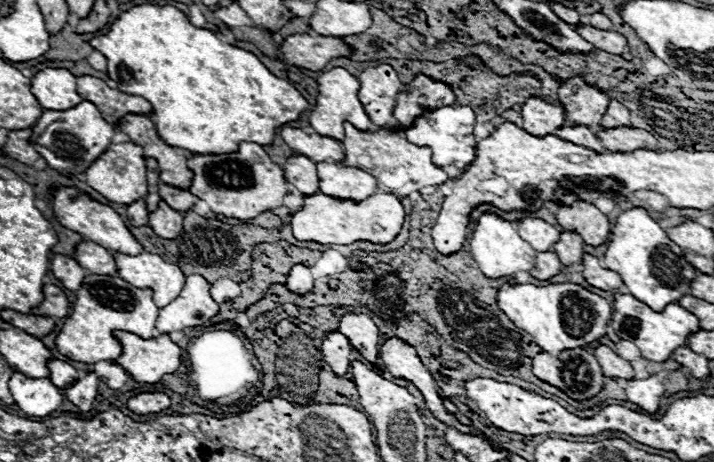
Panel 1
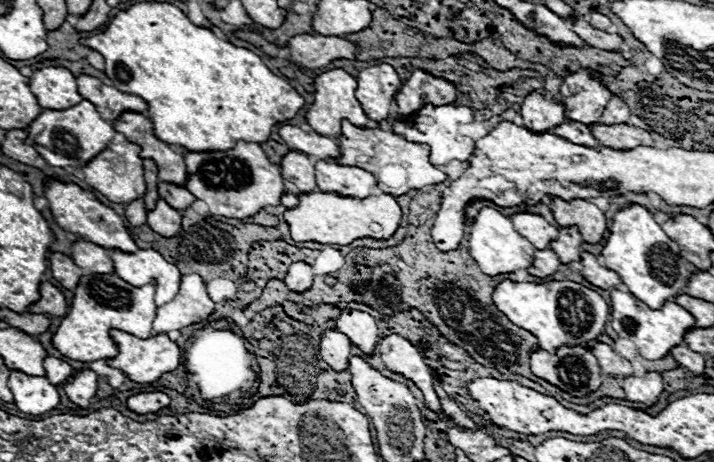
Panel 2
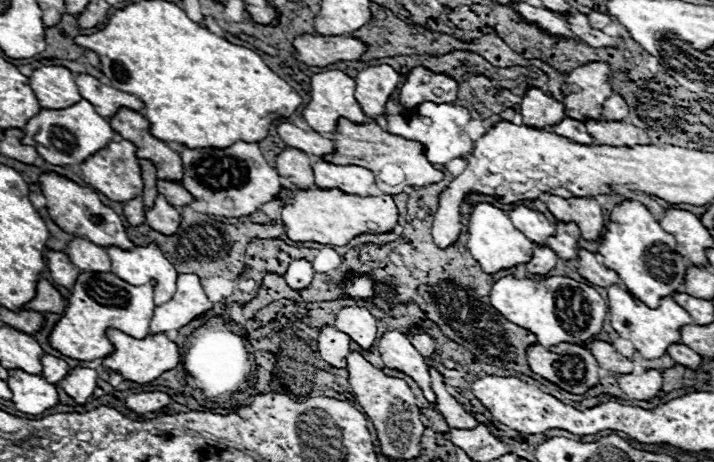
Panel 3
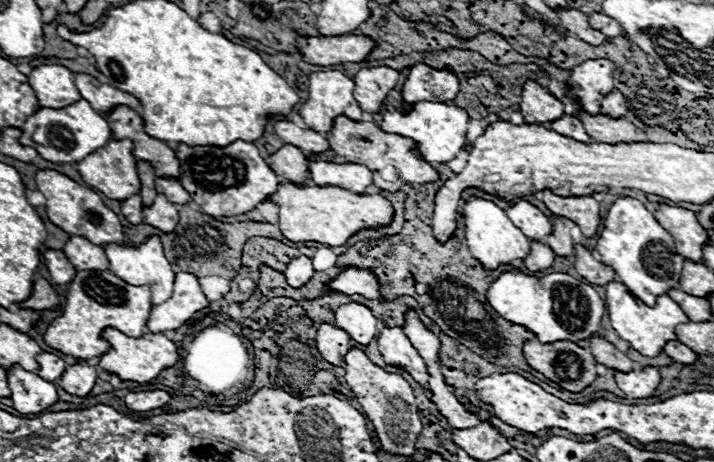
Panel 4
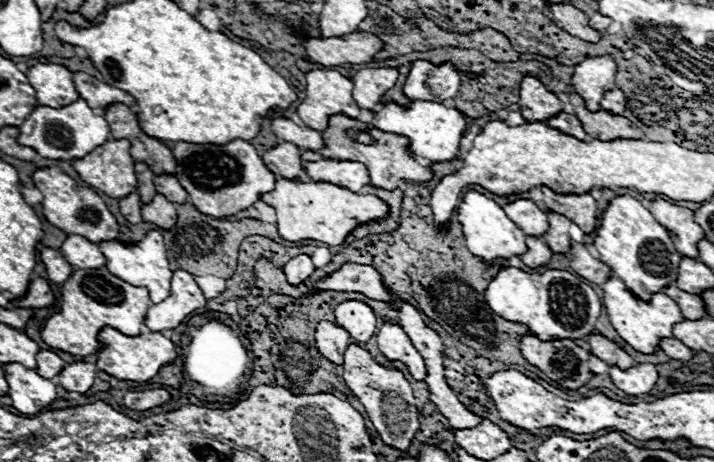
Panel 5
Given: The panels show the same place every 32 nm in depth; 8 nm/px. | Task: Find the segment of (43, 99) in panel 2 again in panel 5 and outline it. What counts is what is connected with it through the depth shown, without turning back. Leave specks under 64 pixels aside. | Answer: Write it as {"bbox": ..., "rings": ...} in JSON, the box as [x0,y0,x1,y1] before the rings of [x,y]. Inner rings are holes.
{"bbox":[26,64,80,108],"rings":[[[60,64],[30,66],[26,76],[28,82],[36,88],[36,100],[42,106],[62,108],[80,98],[72,82],[72,72]]]}

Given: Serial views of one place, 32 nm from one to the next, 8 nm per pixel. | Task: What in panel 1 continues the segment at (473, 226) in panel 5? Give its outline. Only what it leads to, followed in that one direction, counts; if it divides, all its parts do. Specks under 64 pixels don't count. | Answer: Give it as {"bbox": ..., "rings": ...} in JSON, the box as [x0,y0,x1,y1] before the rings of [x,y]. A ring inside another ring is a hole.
{"bbox":[470,212,536,278],"rings":[[[484,212],[476,226],[474,226],[474,234],[470,240],[470,252],[472,258],[478,262],[480,270],[488,276],[488,278],[500,278],[500,276],[514,276],[520,270],[532,270],[534,268],[534,260],[536,260],[536,252],[530,244],[526,244],[526,240],[522,240],[518,236],[518,232],[514,230],[512,222],[504,220],[502,216],[494,214],[494,212]]]}

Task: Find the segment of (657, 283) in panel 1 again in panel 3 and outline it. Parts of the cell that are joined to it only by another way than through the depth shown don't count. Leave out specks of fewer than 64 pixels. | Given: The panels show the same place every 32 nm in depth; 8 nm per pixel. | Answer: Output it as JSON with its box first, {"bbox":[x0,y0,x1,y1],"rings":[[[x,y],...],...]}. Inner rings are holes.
{"bbox":[598,200,688,308],"rings":[[[636,200],[618,202],[612,208],[610,218],[606,220],[606,230],[600,238],[598,252],[602,254],[602,264],[618,272],[630,294],[650,308],[656,308],[660,298],[670,296],[672,292],[682,292],[688,260],[676,252],[674,238],[662,230],[652,212]]]}

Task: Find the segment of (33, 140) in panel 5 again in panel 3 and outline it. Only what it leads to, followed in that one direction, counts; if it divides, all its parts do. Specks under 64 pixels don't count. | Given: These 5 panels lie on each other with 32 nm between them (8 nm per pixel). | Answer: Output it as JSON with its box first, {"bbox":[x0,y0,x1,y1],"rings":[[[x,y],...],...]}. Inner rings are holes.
{"bbox":[22,100,114,166],"rings":[[[80,100],[78,104],[72,104],[62,110],[42,108],[38,112],[38,116],[34,116],[26,122],[22,132],[24,132],[22,144],[34,146],[46,162],[56,164],[56,166],[82,164],[88,156],[92,156],[94,152],[104,148],[114,136],[114,130],[110,128],[110,124],[94,110],[94,106],[88,100]]]}

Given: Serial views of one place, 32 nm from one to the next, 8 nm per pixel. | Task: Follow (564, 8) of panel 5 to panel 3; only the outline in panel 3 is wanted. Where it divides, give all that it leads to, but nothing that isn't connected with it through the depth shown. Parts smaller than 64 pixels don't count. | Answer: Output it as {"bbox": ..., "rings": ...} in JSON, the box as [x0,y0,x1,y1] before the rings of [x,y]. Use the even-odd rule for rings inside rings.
{"bbox":[562,10,618,48],"rings":[[[572,10],[572,12],[564,14],[562,18],[570,24],[570,30],[572,30],[572,32],[582,40],[582,42],[592,44],[594,48],[614,46],[614,44],[616,44],[616,40],[618,40],[618,38],[612,38],[612,36],[608,36],[608,34],[604,34],[604,32],[600,32],[600,30],[592,28],[592,26],[588,24],[588,18],[586,18],[584,14],[576,12],[576,10]]]}

